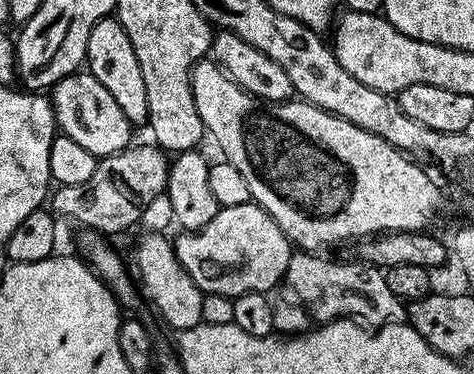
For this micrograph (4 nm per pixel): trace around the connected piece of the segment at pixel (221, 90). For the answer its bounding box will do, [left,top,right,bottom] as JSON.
[191,59,443,251]

